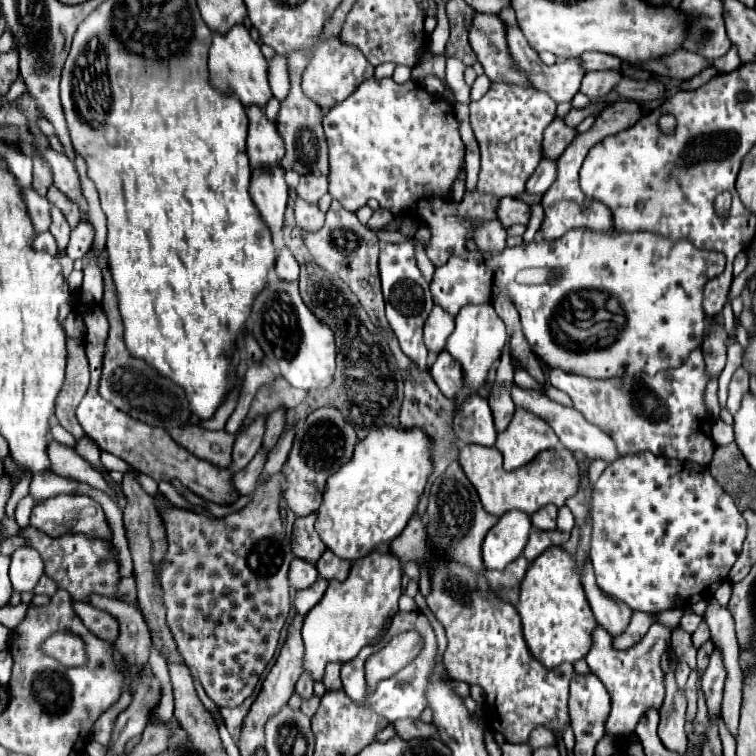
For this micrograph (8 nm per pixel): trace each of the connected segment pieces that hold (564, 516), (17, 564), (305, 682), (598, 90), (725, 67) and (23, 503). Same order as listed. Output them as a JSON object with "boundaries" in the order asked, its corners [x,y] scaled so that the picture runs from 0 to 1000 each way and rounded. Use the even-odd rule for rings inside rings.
{"boundaries":[[[[743,671],[741,679],[738,679],[738,700],[754,705],[757,697],[759,697],[759,684],[757,684],[757,679],[754,679],[751,671]]],[[[26,724],[16,731],[13,745],[13,769],[19,782],[42,782],[50,771],[50,766],[58,758],[58,745],[42,724]]],[[[399,890],[397,898],[394,898],[394,903],[392,903],[392,917],[399,922],[399,927],[405,927],[405,925],[413,922],[413,906],[415,903],[410,903],[410,896],[405,890]]],[[[780,94],[780,99],[772,99],[767,120],[780,134],[799,131],[810,120],[810,115],[820,107],[820,102],[823,102],[820,94]]],[[[968,62],[958,75],[952,75],[952,78],[947,78],[944,81],[944,86],[947,86],[947,91],[952,94],[952,97],[966,97],[966,94],[971,94],[971,91],[976,91],[979,89],[979,75],[976,75],[976,65],[974,62]]],[[[34,655],[26,660],[24,671],[21,671],[21,692],[26,700],[34,700],[40,694],[40,676],[42,676],[42,665],[45,665],[45,657],[42,655]]]]}

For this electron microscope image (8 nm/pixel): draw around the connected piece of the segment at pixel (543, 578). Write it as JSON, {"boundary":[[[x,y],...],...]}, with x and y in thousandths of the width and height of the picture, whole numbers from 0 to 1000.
{"boundary":[[[730,724],[720,729],[696,755],[696,763],[688,776],[688,792],[683,808],[690,819],[690,835],[696,853],[709,874],[720,882],[738,882],[743,877],[759,877],[772,872],[783,856],[783,832],[788,819],[775,795],[770,771],[754,761],[754,734],[743,724]]]}

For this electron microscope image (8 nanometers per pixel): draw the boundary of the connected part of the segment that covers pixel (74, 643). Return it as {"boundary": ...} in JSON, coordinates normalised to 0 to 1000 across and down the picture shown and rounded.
{"boundary":[[[77,837],[69,840],[56,858],[63,866],[71,866],[71,872],[77,872],[82,880],[108,880],[114,877],[114,864],[108,856],[108,848],[101,840],[93,837]]]}

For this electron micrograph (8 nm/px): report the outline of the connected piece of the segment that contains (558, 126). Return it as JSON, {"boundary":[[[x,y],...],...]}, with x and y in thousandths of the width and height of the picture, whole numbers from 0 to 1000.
{"boundary":[[[733,157],[722,171],[717,181],[717,205],[720,210],[738,210],[743,200],[754,192],[754,187],[762,181],[762,173],[749,168],[743,157]]]}

